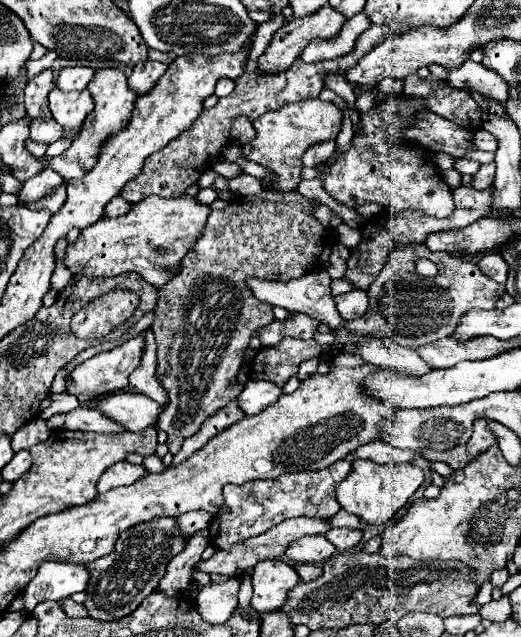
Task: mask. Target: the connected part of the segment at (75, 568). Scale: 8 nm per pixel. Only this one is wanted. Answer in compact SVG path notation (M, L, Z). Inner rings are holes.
M43 563L37 569L37 575L31 579L29 587L25 587L25 611L33 611L33 607L41 601L57 601L65 599L71 593L83 591L89 581L89 571L83 565L75 563Z

